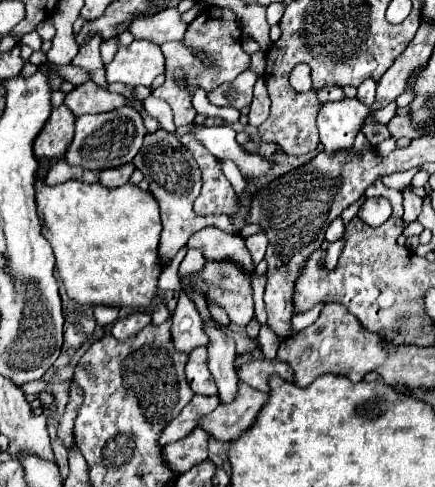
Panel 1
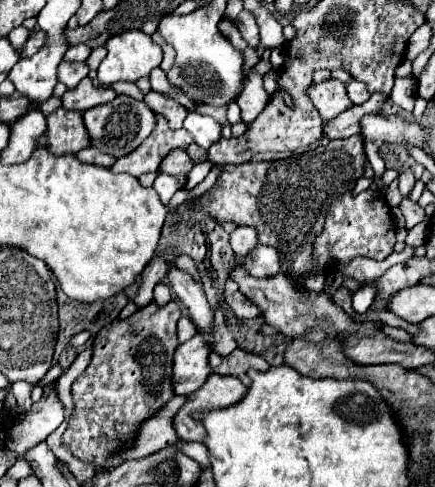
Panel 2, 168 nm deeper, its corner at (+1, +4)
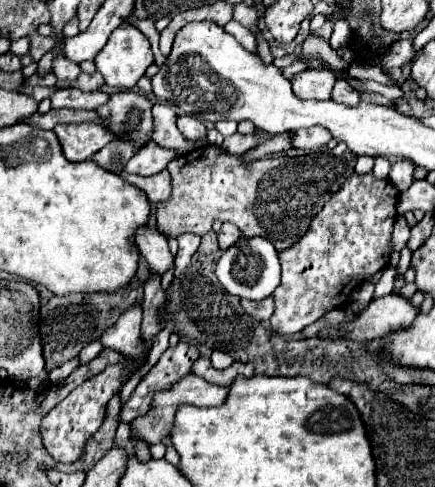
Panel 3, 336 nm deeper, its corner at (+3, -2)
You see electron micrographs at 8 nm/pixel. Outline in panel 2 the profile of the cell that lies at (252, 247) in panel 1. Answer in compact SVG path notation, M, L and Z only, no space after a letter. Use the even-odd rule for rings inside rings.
M237 227L229 235L229 243L231 243L235 257L243 257L257 245L257 231L251 227Z

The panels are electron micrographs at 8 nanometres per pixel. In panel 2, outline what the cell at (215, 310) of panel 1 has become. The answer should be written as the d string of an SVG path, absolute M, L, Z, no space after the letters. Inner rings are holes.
M181 254L175 258L175 265L181 269L189 273L198 283L201 284L199 272L197 271L197 267L194 261L187 255Z

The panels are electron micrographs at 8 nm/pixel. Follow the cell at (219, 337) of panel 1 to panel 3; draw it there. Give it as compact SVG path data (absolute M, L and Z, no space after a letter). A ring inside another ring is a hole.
M141 227L137 231L137 247L141 251L141 255L147 259L149 269L153 273L165 273L169 269L173 269L173 255L167 247L167 237L161 235L157 229L149 229L149 227Z

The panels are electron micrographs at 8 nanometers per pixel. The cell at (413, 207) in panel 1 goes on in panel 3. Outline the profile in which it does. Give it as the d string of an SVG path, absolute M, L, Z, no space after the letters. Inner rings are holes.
M399 161L391 167L391 173L389 173L389 181L397 187L397 191L407 191L407 187L413 183L413 163L405 163L405 161Z

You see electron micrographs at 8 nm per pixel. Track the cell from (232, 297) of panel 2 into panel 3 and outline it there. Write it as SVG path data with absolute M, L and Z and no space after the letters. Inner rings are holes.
M267 297L267 299L261 299L261 301L249 301L249 299L241 299L241 307L255 319L259 321L265 321L265 319L271 319L273 315L273 299Z

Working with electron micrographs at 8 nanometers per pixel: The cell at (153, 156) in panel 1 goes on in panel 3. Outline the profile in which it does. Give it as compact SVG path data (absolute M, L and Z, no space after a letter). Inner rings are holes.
M135 301L115 325L107 327L105 333L97 339L103 347L115 349L125 355L143 355L145 347L141 343L141 317L143 317L143 303Z

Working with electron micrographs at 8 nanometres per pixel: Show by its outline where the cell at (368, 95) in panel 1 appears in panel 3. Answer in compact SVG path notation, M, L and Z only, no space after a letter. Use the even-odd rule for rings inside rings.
M339 79L335 83L335 87L333 87L333 101L349 105L349 107L355 107L361 99L359 99L359 91L355 91L347 81Z

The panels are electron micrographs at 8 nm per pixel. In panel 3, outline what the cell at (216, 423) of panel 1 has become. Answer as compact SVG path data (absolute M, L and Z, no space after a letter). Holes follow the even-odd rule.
M191 373L191 375L187 375L185 379L177 381L171 389L165 389L165 391L157 393L155 407L153 407L147 415L143 415L143 417L135 419L135 421L131 423L131 427L133 427L133 429L137 429L137 435L139 435L141 439L149 441L151 445L153 445L153 443L161 443L161 441L163 441L163 437L169 437L169 435L171 435L173 421L175 421L175 413L177 413L177 409L179 409L181 405L217 407L217 405L223 405L223 403L225 403L227 395L229 395L229 389L227 389L227 387L211 385L209 381L205 381L205 379L201 379L201 377L197 377L197 375L193 375L193 373Z

